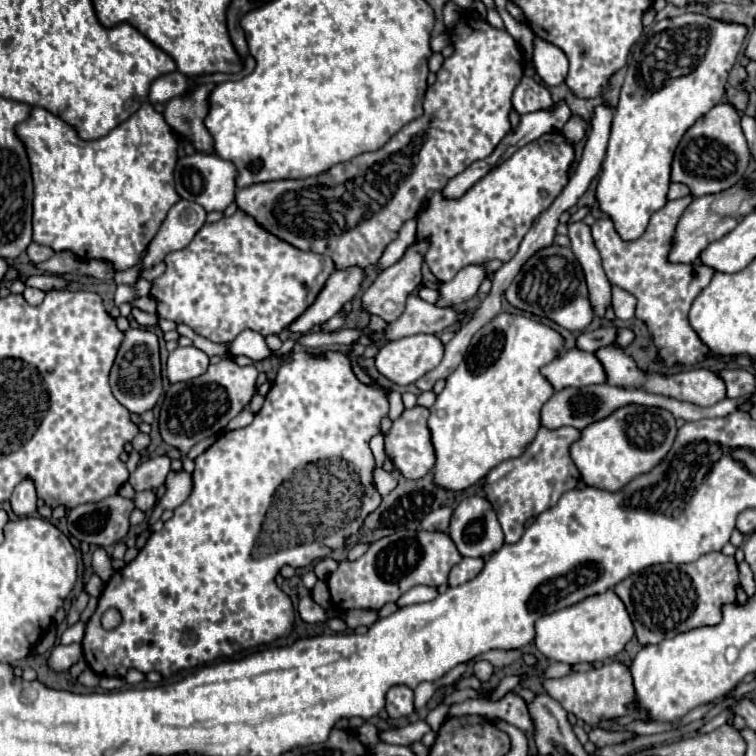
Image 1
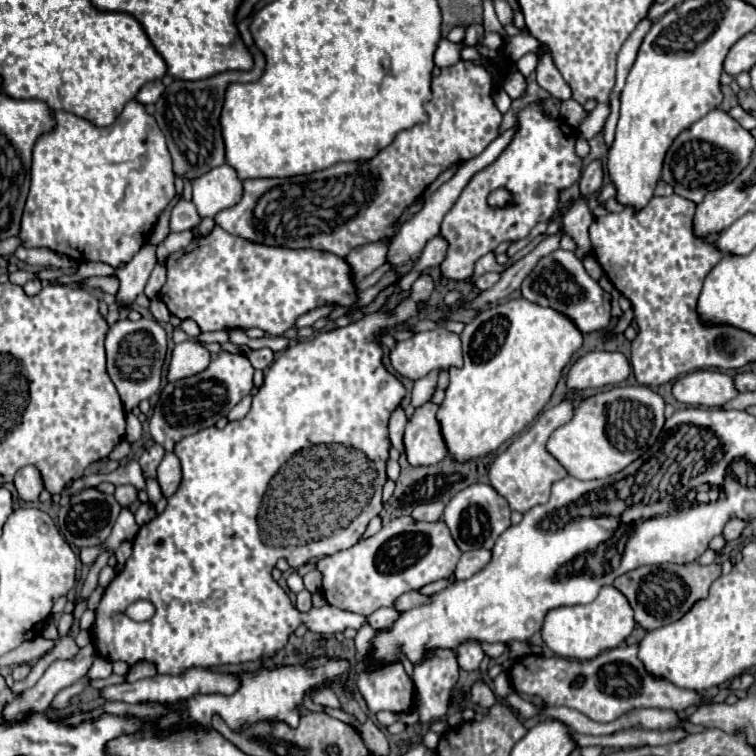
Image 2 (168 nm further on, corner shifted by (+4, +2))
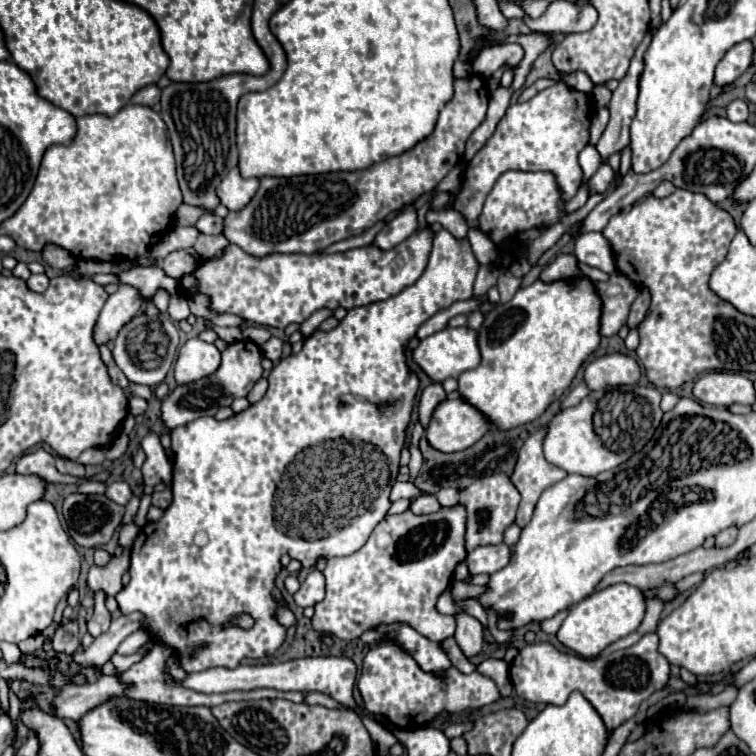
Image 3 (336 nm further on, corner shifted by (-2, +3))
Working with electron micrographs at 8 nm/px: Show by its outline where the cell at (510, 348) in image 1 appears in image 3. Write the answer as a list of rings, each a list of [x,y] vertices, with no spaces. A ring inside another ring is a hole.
[[[588,276],[554,282],[536,280],[532,286],[520,288],[510,302],[496,304],[486,314],[486,320],[478,330],[482,364],[460,374],[458,390],[462,398],[476,406],[500,430],[510,430],[514,426],[536,420],[554,400],[564,394],[564,390],[572,384],[578,368],[600,346],[600,316],[602,300]]]

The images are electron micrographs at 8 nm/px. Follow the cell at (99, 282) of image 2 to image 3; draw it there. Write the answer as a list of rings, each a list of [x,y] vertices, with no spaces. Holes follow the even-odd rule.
[[[136,266],[128,272],[122,272],[120,280],[134,286],[144,300],[150,300],[160,288],[166,290],[170,296],[178,292],[178,280],[168,276],[160,266]]]

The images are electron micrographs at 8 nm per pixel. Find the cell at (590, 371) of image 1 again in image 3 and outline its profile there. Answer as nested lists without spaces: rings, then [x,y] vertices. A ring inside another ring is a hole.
[[[608,354],[608,356],[596,358],[586,366],[584,380],[590,390],[620,386],[620,384],[638,384],[640,366],[634,358],[626,354]]]

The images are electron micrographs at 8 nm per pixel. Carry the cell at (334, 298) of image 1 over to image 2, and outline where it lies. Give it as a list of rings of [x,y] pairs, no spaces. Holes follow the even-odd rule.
[[[386,241],[370,243],[370,245],[362,245],[358,249],[352,249],[346,257],[346,263],[352,267],[352,281],[358,283],[364,277],[368,277],[372,271],[376,271],[380,265],[384,265],[386,251],[388,251]]]

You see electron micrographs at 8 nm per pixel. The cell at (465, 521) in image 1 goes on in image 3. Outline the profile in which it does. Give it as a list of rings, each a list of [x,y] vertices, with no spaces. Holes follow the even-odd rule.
[[[492,474],[492,476],[482,476],[468,488],[460,492],[460,504],[466,506],[468,510],[468,522],[466,522],[466,550],[472,552],[478,546],[488,546],[488,544],[500,544],[504,530],[514,522],[516,508],[520,504],[520,492],[512,484],[510,476]]]

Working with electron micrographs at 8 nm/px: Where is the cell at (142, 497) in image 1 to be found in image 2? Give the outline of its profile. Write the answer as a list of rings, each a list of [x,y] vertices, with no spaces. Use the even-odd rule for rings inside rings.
[[[120,485],[120,487],[116,487],[114,497],[122,507],[130,507],[130,505],[134,505],[138,501],[138,491],[132,485]]]

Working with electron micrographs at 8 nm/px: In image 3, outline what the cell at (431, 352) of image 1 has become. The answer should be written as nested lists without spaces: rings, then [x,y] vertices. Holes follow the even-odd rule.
[[[466,326],[444,328],[420,342],[420,346],[414,350],[414,360],[434,382],[444,382],[446,378],[458,378],[462,372],[476,368],[482,360],[478,348],[478,332]]]

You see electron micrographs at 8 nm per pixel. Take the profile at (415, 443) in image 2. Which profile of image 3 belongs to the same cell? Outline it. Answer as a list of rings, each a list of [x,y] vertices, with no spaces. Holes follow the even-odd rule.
[[[456,398],[444,400],[434,410],[426,438],[440,452],[458,452],[470,448],[490,428],[492,422],[478,408],[472,408],[464,398]]]

